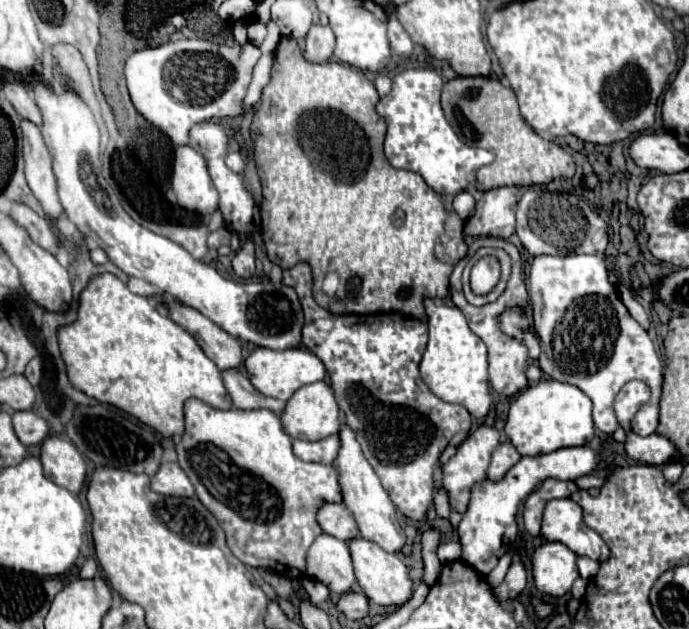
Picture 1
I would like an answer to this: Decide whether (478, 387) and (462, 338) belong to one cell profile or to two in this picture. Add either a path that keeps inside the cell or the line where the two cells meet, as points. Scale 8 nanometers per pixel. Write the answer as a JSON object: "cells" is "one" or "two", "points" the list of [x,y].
{"cells":"one","points":[[468,386],[455,352]]}

